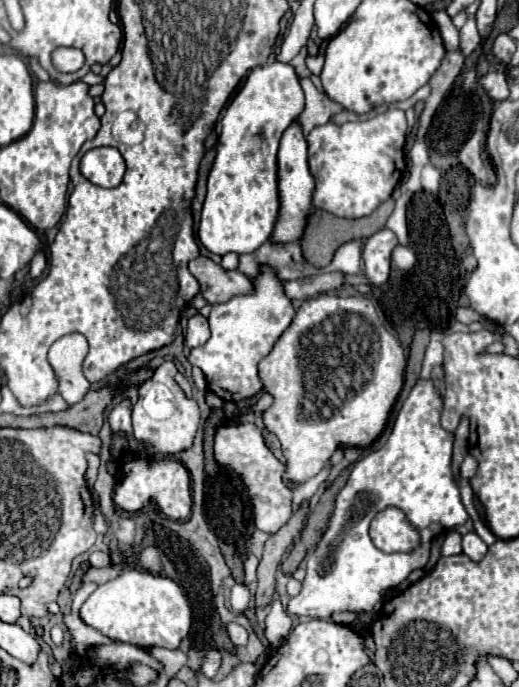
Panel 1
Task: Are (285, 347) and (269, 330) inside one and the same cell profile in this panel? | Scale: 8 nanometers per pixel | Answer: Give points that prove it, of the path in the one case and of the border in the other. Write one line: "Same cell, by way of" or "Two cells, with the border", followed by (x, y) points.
Two cells, with the border (262, 392), (263, 386), (257, 371), (258, 364), (270, 354), (278, 338), (282, 336), (292, 323), (296, 315), (296, 306)

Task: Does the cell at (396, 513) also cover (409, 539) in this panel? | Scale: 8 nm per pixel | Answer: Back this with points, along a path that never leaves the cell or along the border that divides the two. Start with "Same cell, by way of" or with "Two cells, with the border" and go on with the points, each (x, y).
Same cell, by way of (399, 526), (405, 532)

